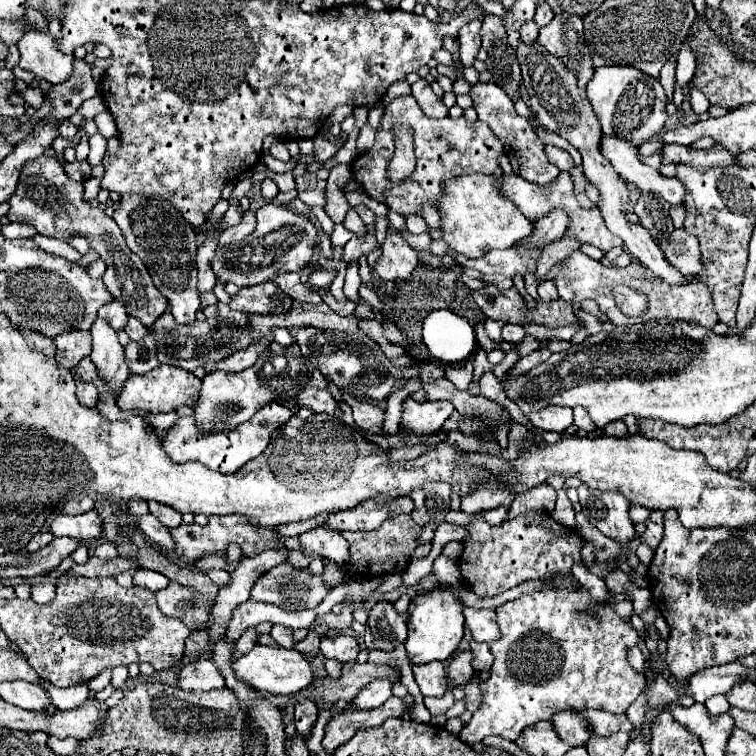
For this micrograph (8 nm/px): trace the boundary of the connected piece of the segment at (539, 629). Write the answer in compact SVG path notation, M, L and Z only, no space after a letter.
M554 576L544 578L542 584L542 590L524 594L496 610L500 638L490 642L490 650L494 654L492 674L490 680L482 682L480 708L458 734L458 738L468 746L474 746L488 736L500 736L514 742L526 726L550 720L554 712L564 708L596 708L612 714L624 714L646 688L646 676L636 672L626 660L628 648L638 644L638 632L632 628L630 620L620 618L610 604L592 600L584 586L566 590L554 584Z

